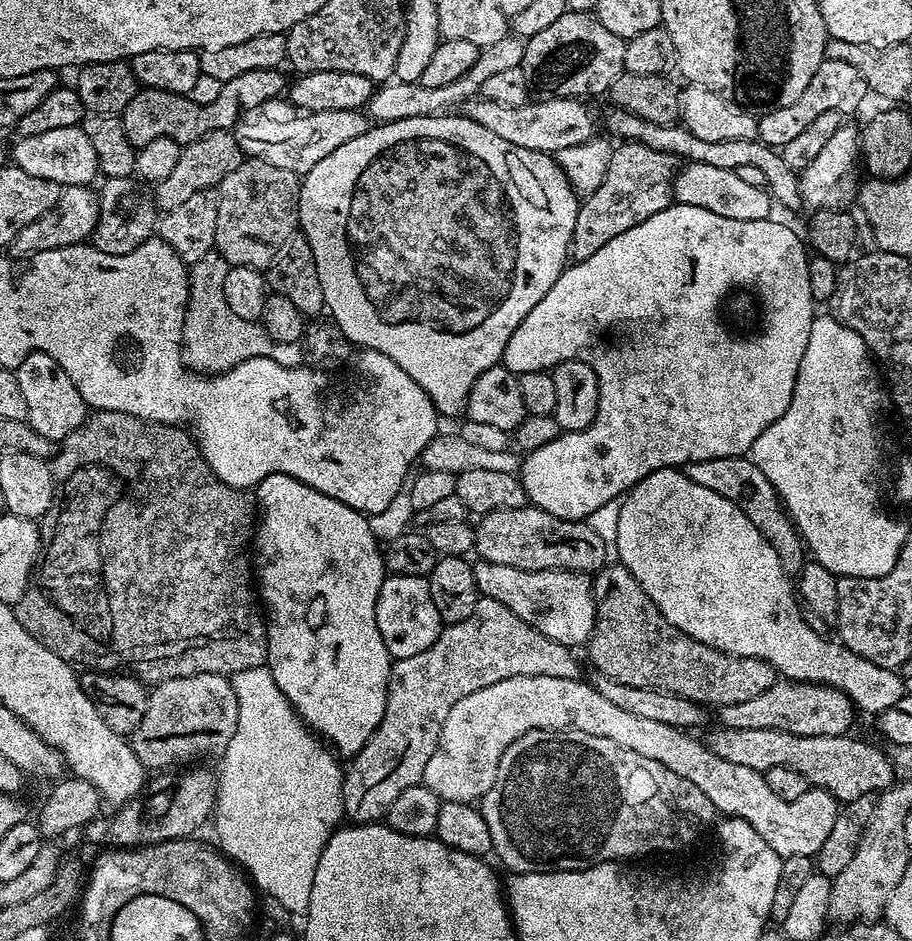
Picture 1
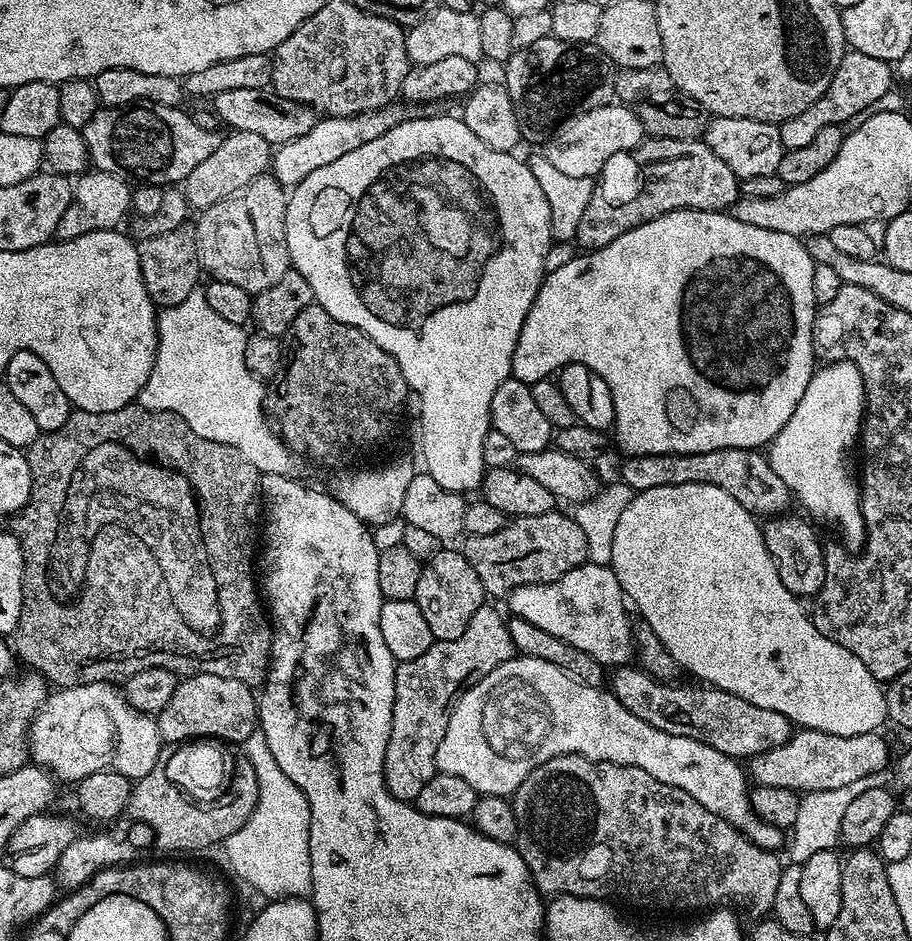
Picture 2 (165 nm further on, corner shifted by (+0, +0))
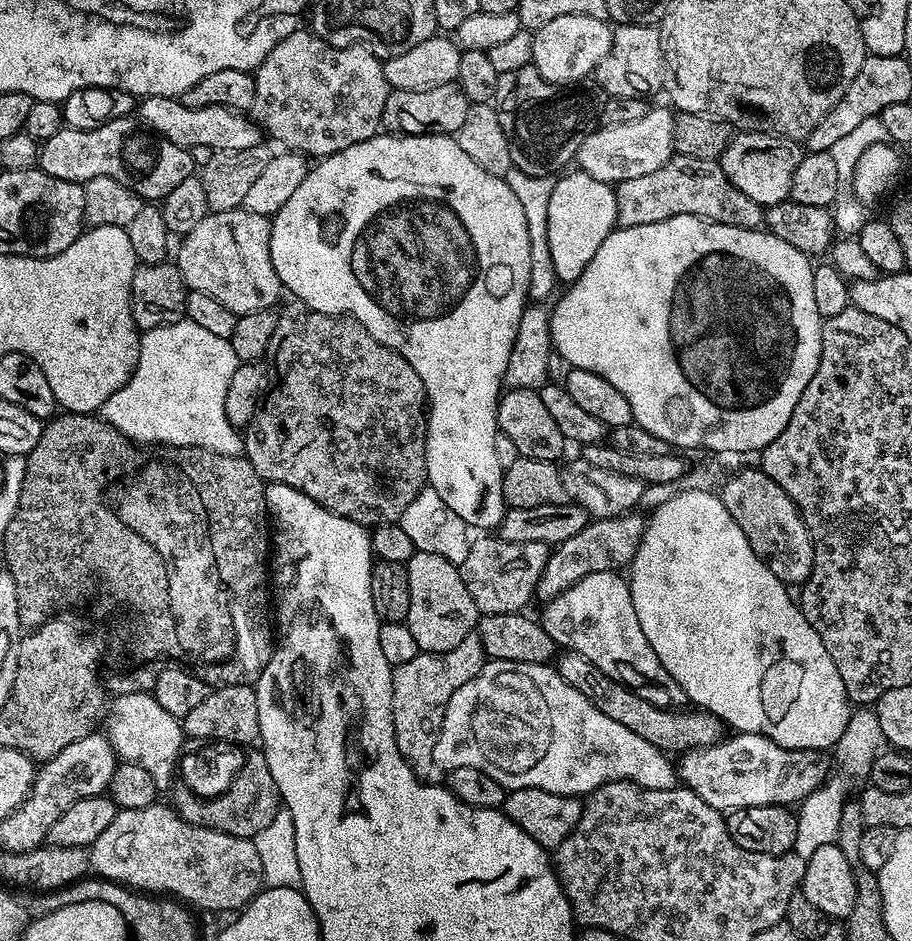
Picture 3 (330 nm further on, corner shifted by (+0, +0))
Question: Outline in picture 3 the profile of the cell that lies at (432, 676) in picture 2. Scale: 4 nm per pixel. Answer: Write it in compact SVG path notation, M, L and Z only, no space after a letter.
M476 634L462 638L462 643L454 646L454 650L446 650L445 652L421 652L420 655L410 658L410 662L402 662L395 665L392 669L392 721L394 722L394 738L398 742L398 750L402 754L402 758L407 764L416 771L417 776L424 778L429 774L428 771L433 771L434 765L434 746L438 742L438 734L442 730L442 722L446 714L446 706L450 702L450 698L454 698L454 690L458 690L462 686L466 686L466 682L470 682L470 678L474 678L481 670L484 669L486 663L486 655L483 650L482 642Z

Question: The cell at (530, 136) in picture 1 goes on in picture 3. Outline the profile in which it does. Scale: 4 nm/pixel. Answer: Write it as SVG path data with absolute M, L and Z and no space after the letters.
M652 106L643 118L638 118L638 122L593 127L576 152L579 171L613 186L626 178L642 178L642 174L654 174L654 170L666 166L666 162L672 159L676 152L675 121L676 116L671 107Z

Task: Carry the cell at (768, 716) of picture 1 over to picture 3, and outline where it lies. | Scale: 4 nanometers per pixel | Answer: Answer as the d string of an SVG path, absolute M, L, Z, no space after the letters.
M561 651L555 657L554 667L562 679L570 682L574 690L578 690L578 694L586 694L586 698L590 698L590 702L594 702L594 706L598 706L602 714L614 718L614 722L626 726L626 730L634 730L634 734L646 738L646 742L650 742L650 746L658 746L658 750L669 754L683 754L694 748L714 746L725 739L726 725L714 714L695 706L682 708L654 706L654 702L638 698L638 694L634 694L634 690L630 690L625 684L619 684L614 678L602 674L602 670L598 670L598 666L594 666L594 662L590 662L582 654Z

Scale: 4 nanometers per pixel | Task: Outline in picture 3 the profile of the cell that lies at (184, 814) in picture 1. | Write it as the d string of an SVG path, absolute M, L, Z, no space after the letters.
M252 751L245 755L243 766L230 782L227 790L214 797L200 797L188 787L176 786L170 792L171 807L175 808L183 820L194 826L222 830L226 834L254 838L262 830L266 830L266 826L274 822L274 814L282 811L282 801L278 786L274 782L274 774L270 774L270 766L266 762L263 751Z

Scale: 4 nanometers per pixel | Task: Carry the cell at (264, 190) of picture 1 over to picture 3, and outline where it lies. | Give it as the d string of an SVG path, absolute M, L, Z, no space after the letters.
M243 206L225 212L209 211L208 216L202 218L202 222L198 222L198 226L194 226L194 230L190 230L179 241L180 249L177 252L175 249L174 263L182 274L184 285L189 292L210 294L210 298L222 302L222 306L226 306L226 310L230 310L236 317L254 314L254 310L276 308L276 299L282 293L282 285L270 258L271 229L272 221L269 217L254 214Z

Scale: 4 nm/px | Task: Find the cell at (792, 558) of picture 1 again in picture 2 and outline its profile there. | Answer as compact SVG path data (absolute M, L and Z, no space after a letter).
M727 448L702 454L646 454L627 457L623 462L625 464L620 468L619 479L630 486L633 493L654 490L654 486L718 486L718 490L726 490L726 494L730 494L738 506L757 518L771 518L787 513L788 503L791 505L794 500L786 482L774 474L767 455L754 448Z

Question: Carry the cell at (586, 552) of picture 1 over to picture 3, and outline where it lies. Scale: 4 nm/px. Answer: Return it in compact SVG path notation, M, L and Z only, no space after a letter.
M496 534L477 536L480 537L469 543L466 562L459 565L477 613L483 617L527 609L527 604L533 603L538 578L542 578L542 572L546 570L549 545L542 542L506 542Z

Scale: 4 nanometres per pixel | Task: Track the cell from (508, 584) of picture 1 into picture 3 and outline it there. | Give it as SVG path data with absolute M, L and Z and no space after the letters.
M620 572L586 574L582 582L574 582L570 590L562 590L558 598L547 601L543 608L543 626L561 649L582 654L594 662L602 674L625 684L638 698L646 698L646 702L654 702L654 706L685 707L682 686L670 678L670 670L658 662L658 654L654 654L650 642L646 642L646 634L642 634L632 592Z

